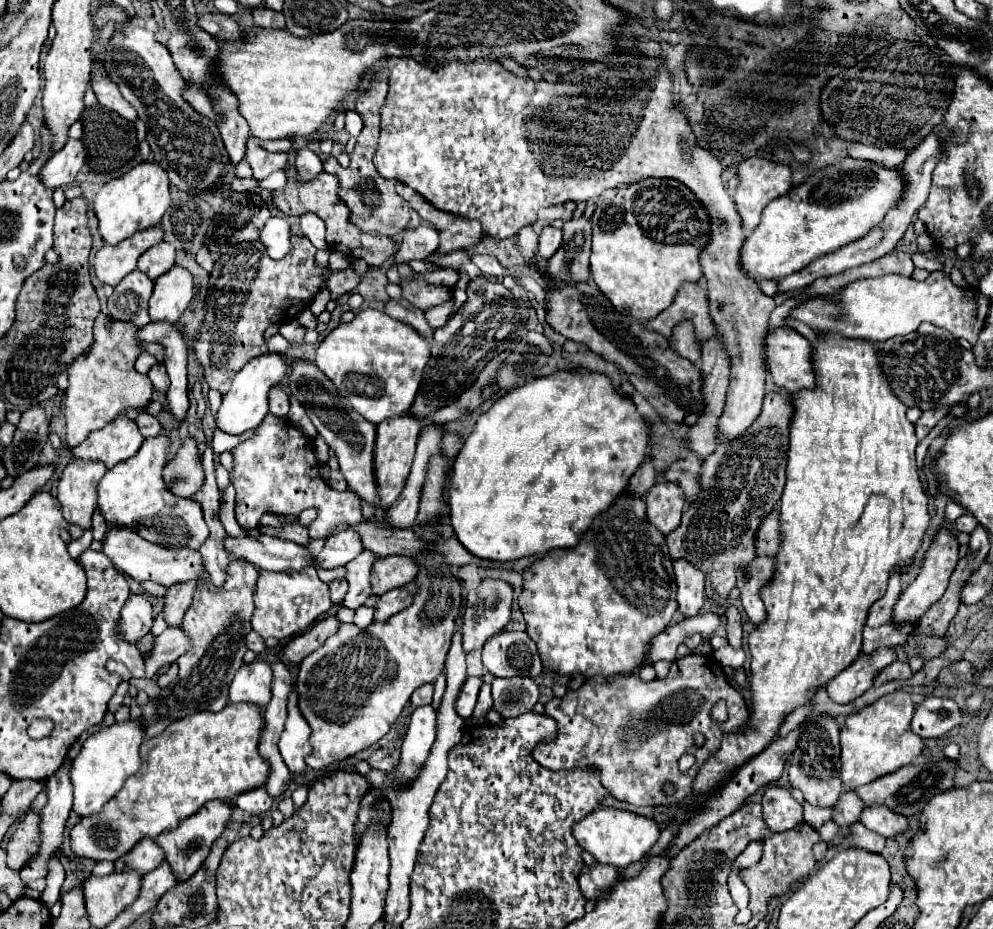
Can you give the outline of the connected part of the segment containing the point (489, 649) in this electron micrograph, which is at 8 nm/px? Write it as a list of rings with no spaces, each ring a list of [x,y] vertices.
[[[501,631],[483,645],[483,665],[495,677],[537,677],[543,671],[537,645],[525,631]]]

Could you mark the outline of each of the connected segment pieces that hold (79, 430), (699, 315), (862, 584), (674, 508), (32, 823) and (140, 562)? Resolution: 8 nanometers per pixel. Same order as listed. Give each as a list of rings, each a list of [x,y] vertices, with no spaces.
[[[107,315],[95,319],[95,343],[87,355],[79,357],[69,367],[69,387],[65,389],[65,419],[67,443],[71,447],[83,443],[91,431],[105,427],[115,415],[127,407],[143,407],[151,401],[153,385],[145,373],[135,371],[135,361],[143,347],[137,341],[137,327],[131,323],[113,321]]]
[[[699,285],[683,287],[683,291],[679,291],[679,295],[675,297],[675,303],[671,307],[667,307],[667,311],[661,311],[655,319],[649,319],[645,323],[645,329],[657,331],[657,333],[669,337],[671,329],[683,319],[689,319],[695,323],[699,341],[705,341],[705,339],[717,335],[717,329],[711,323],[711,315],[709,315],[709,307],[707,307],[707,295]]]
[[[823,333],[819,341],[813,343],[813,361],[815,361],[815,373],[817,373],[817,387],[799,391],[793,395],[795,403],[795,419],[791,421],[791,441],[789,441],[789,451],[787,451],[787,485],[781,495],[781,531],[783,531],[783,543],[777,553],[777,569],[775,577],[769,587],[761,591],[761,599],[767,609],[767,621],[761,623],[751,635],[749,635],[749,655],[751,655],[751,705],[753,713],[749,719],[749,729],[745,729],[743,735],[725,735],[721,739],[721,749],[715,757],[707,759],[707,763],[701,767],[701,773],[695,779],[693,793],[695,795],[707,795],[713,789],[717,789],[723,781],[729,779],[729,775],[741,767],[745,761],[761,753],[767,743],[773,739],[777,733],[783,717],[791,713],[795,707],[801,707],[809,697],[813,687],[825,687],[837,673],[841,673],[845,667],[849,667],[861,653],[861,633],[863,625],[867,619],[869,607],[885,595],[887,589],[887,577],[889,571],[899,565],[905,567],[915,551],[921,545],[921,539],[927,531],[929,525],[929,511],[927,511],[927,495],[923,493],[921,479],[917,473],[917,461],[915,461],[915,447],[917,447],[917,437],[913,423],[907,421],[905,411],[907,407],[899,403],[899,399],[891,393],[887,387],[885,375],[881,375],[879,361],[877,361],[877,349],[869,341],[859,341],[859,339],[845,339],[835,333]]]
[[[657,483],[645,495],[647,503],[647,519],[657,527],[663,535],[669,535],[681,523],[681,515],[685,511],[685,495],[675,483]]]
[[[25,813],[25,817],[19,821],[9,847],[7,847],[7,863],[9,867],[21,869],[27,861],[35,859],[41,845],[41,815],[39,813]]]
[[[111,527],[105,535],[103,543],[103,553],[111,559],[111,563],[123,571],[125,575],[133,577],[135,581],[155,581],[161,583],[165,587],[171,587],[175,583],[181,581],[189,581],[189,579],[209,579],[205,565],[203,565],[203,557],[199,551],[191,551],[191,549],[165,549],[165,547],[157,547],[155,543],[147,543],[143,537],[139,537],[133,529],[129,527]]]

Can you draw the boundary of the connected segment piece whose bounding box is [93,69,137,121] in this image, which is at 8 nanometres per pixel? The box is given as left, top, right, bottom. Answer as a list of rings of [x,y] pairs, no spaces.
[[[95,69],[93,91],[97,93],[97,101],[101,105],[105,105],[107,109],[117,111],[127,121],[135,121],[137,119],[137,111],[123,99],[123,95],[119,93],[119,87],[115,87],[115,83],[109,79],[105,69]]]

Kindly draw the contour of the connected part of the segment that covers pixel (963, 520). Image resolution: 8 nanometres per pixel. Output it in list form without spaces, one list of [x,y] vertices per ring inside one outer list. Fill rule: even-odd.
[[[965,513],[955,521],[955,529],[965,531],[965,533],[971,533],[975,529],[975,525],[977,525],[977,519],[971,513]]]

